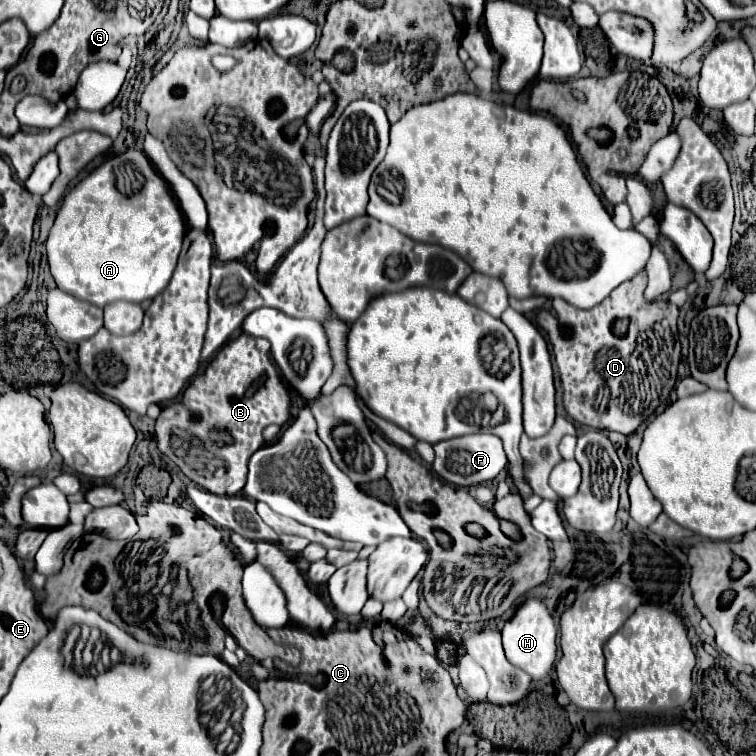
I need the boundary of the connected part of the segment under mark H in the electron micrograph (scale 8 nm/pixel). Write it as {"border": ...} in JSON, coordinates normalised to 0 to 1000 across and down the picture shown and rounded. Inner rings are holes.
{"border":[[[696,792],[693,800],[683,808],[683,813],[664,832],[664,851],[667,851],[669,872],[680,882],[696,888],[704,896],[704,901],[714,901],[725,896],[725,890],[730,888],[733,874],[735,874],[735,861],[738,861],[735,845],[738,845],[735,824],[714,792]]]}

